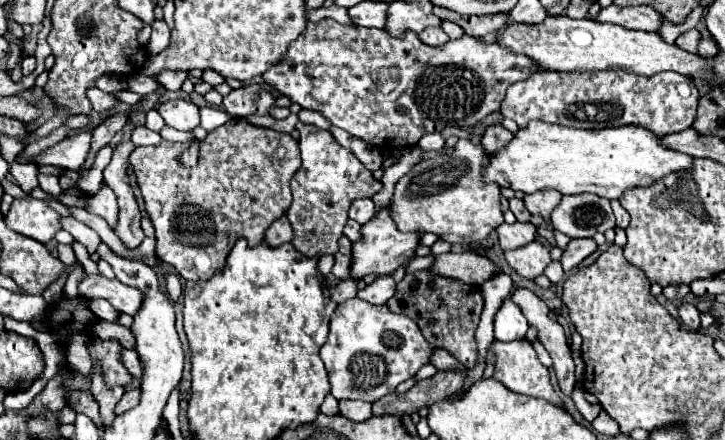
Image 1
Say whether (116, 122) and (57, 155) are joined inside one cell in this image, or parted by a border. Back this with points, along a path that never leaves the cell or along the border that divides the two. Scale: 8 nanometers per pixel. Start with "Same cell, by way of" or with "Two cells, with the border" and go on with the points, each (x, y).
Two cells, with the border (79, 172), (82, 169), (83, 163), (86, 161), (90, 149), (93, 129)

